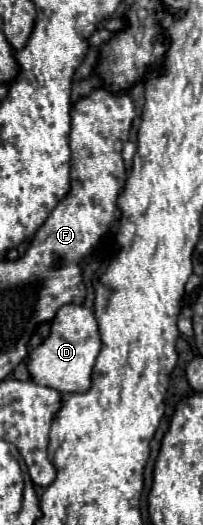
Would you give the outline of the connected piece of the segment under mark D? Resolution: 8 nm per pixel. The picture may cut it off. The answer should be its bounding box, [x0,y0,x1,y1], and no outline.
[26,304,100,394]

